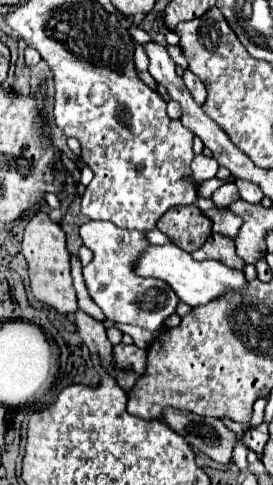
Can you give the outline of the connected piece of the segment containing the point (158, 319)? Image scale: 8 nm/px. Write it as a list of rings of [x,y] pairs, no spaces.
[[[89,221],[81,225],[81,239],[93,251],[93,261],[83,267],[83,279],[91,299],[101,307],[105,317],[113,323],[137,325],[159,335],[163,331],[163,321],[175,313],[179,299],[165,281],[145,279],[131,271],[131,261],[135,261],[139,249],[147,245],[145,233],[135,229],[123,231],[107,221]]]

